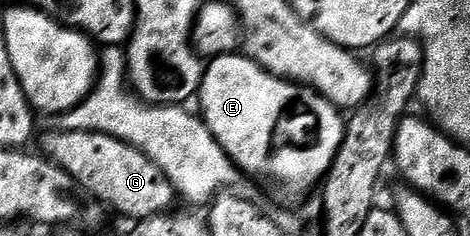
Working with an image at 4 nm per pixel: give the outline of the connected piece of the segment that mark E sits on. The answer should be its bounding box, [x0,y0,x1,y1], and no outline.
[197,53,341,190]

